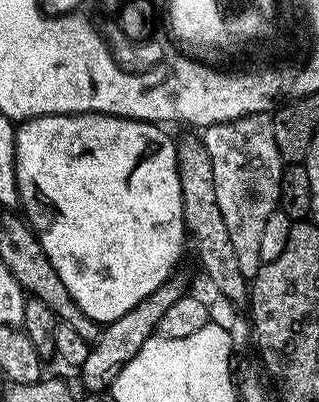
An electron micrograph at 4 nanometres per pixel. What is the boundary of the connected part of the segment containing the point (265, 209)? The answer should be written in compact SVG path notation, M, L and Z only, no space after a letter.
M252 113L248 117L239 117L233 121L209 125L203 130L202 140L206 151L210 151L210 163L214 171L214 187L220 185L218 207L222 211L222 219L228 217L226 228L232 229L230 239L234 243L234 251L238 254L238 268L244 269L242 275L251 279L258 275L262 264L260 247L262 231L266 227L264 213L270 216L271 213L277 212L280 203L280 180L285 167L285 162L280 160L278 143L274 143L272 118L268 113Z

